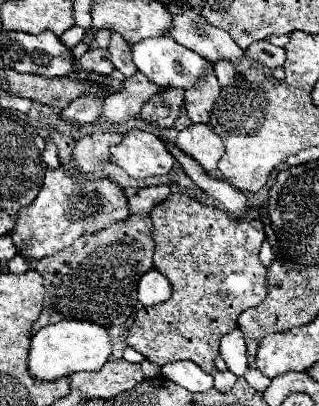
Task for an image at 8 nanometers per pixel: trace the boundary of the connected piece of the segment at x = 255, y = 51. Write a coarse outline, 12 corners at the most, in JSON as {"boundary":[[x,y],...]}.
{"boundary":[[267,40],[251,44],[247,56],[265,70],[281,68],[285,50]]}

